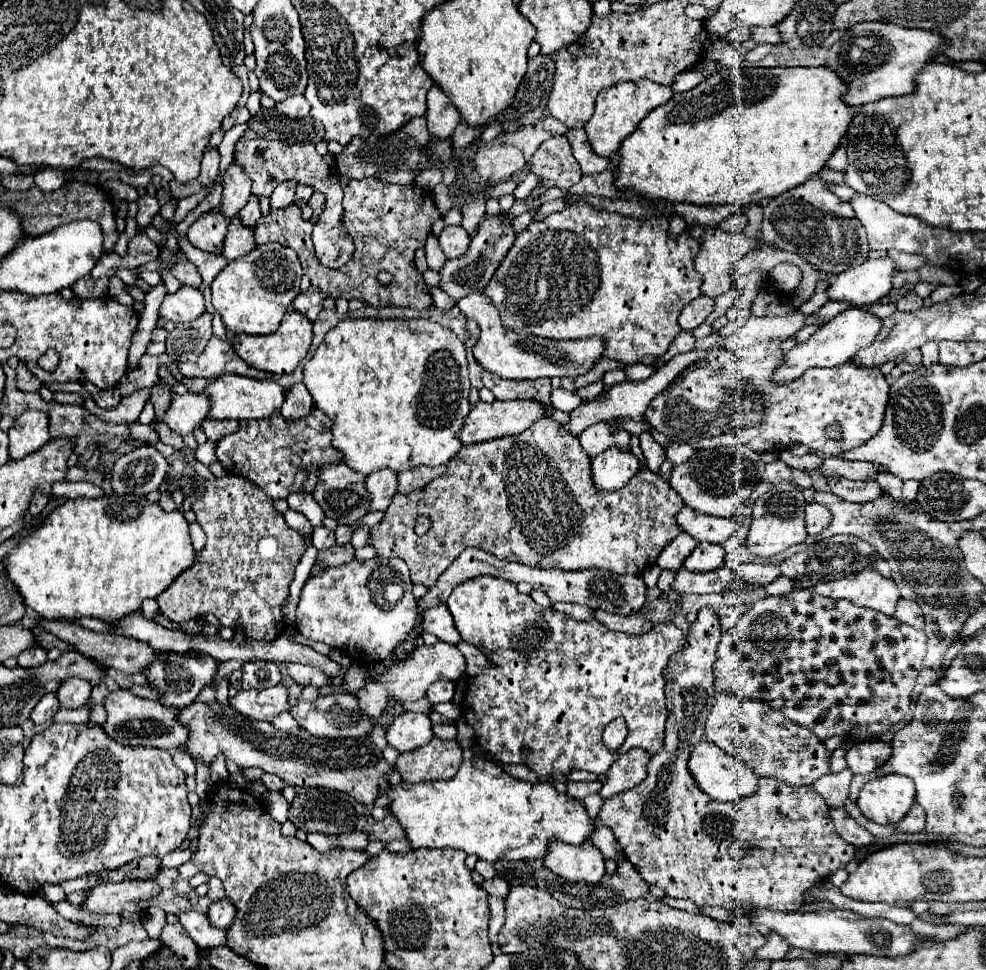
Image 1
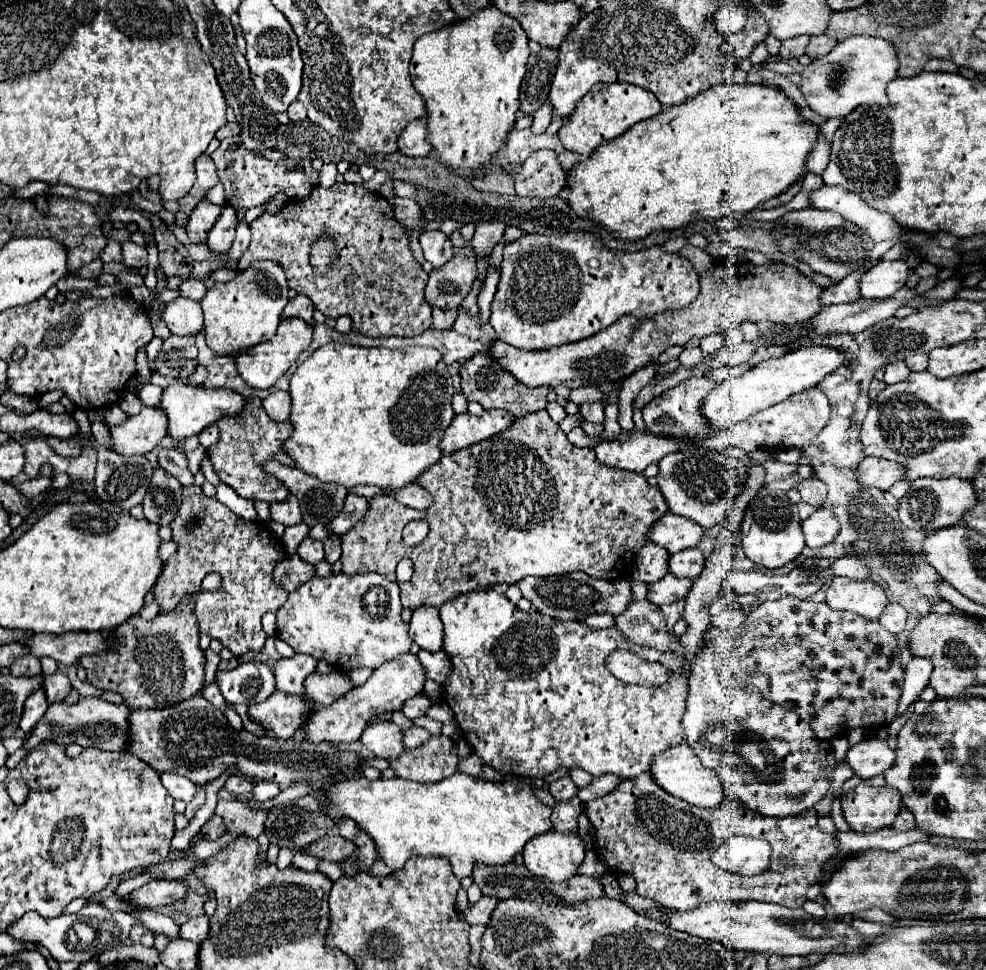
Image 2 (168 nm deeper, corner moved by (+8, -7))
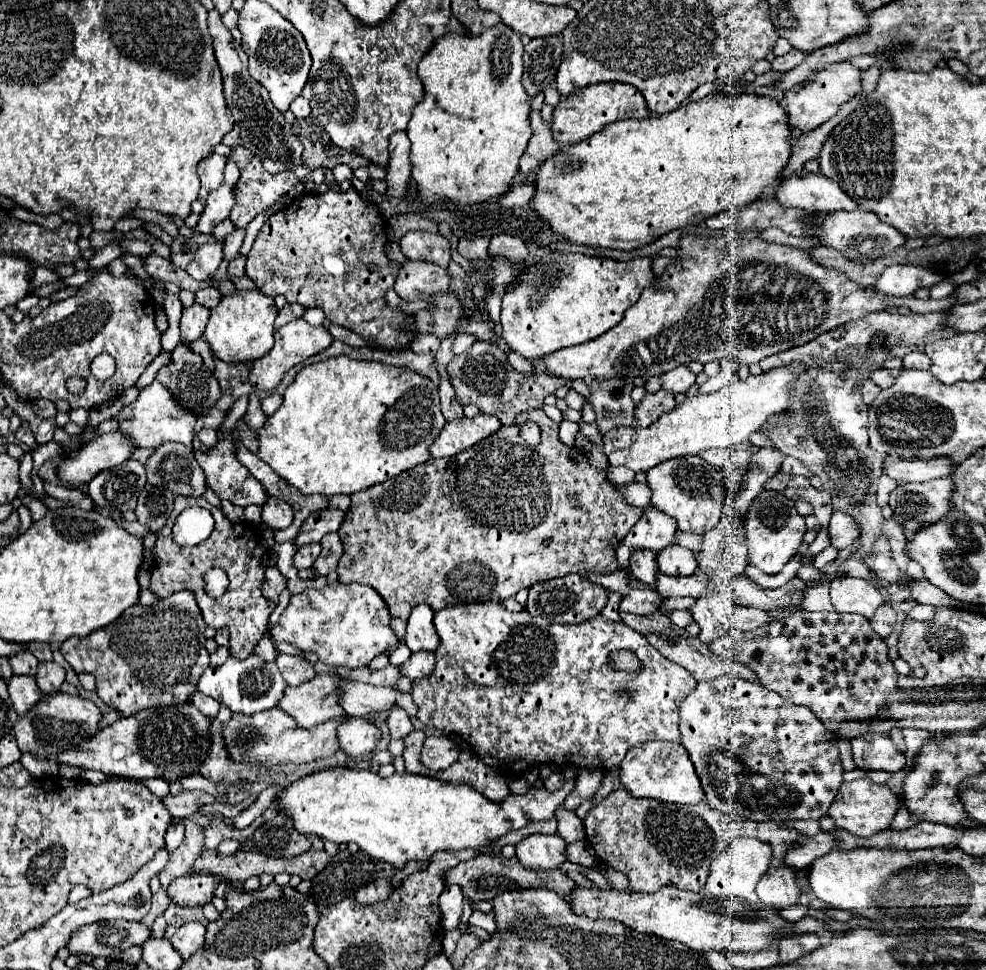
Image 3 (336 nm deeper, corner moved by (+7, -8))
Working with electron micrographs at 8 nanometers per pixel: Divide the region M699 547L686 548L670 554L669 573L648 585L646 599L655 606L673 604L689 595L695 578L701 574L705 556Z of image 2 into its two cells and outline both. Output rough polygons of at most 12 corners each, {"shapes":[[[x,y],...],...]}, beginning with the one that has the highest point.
{"shapes":[[[699,547],[670,554],[669,573],[695,581],[705,565]],[[667,573],[648,585],[655,606],[686,599],[693,581]]]}

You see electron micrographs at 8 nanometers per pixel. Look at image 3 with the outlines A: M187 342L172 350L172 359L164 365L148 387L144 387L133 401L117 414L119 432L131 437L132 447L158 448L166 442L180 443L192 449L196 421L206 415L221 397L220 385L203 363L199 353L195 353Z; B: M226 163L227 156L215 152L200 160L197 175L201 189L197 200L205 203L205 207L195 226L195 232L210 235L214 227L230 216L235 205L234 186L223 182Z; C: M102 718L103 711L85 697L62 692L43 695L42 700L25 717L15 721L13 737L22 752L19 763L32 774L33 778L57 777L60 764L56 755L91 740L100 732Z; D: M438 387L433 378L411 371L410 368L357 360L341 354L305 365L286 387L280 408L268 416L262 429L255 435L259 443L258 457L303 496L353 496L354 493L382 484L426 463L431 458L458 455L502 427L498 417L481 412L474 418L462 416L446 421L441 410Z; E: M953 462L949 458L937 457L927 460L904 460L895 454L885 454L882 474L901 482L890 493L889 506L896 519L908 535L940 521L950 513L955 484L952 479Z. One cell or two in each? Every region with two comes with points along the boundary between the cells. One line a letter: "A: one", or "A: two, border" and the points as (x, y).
A: two, border (156, 380), (159, 380), (183, 407), (190, 411), (198, 412), (201, 415)
B: two, border (222, 181), (208, 195), (205, 202)
C: one
D: two, border (447, 421), (428, 448), (432, 457)
E: two, border (950, 476), (945, 475), (931, 480), (911, 481), (901, 484)

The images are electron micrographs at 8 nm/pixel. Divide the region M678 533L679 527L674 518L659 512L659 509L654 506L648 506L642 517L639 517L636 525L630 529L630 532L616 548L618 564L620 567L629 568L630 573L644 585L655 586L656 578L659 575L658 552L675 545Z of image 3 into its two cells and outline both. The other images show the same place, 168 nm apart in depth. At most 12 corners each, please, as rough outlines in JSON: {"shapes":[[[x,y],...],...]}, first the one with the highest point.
{"shapes":[[[648,506],[616,548],[629,568],[635,551],[675,545],[674,518]],[[640,549],[630,556],[629,571],[655,586],[658,552]]]}

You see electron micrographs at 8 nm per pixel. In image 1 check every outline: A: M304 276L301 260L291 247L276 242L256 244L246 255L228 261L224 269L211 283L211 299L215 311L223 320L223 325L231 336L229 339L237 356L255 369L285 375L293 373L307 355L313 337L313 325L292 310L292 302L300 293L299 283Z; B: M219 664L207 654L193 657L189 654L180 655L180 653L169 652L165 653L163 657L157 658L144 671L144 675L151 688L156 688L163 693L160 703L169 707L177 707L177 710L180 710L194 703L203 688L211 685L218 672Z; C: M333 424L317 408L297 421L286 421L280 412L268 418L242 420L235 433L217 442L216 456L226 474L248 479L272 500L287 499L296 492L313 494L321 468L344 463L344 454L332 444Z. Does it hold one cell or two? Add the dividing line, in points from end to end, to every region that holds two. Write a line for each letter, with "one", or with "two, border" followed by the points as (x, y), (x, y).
A: two, border (291, 309), (282, 317), (278, 327), (268, 334), (241, 332), (230, 335)
B: one
C: one

